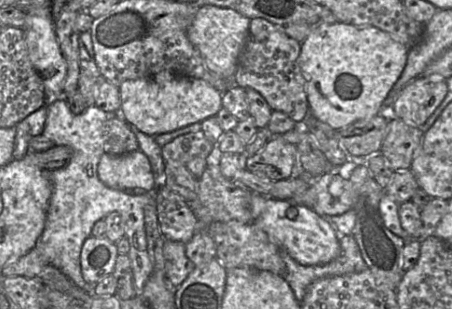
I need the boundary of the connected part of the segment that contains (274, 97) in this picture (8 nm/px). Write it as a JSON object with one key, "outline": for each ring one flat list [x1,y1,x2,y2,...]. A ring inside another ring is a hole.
{"outline":[[264,18,250,19,247,41,238,58,234,82,243,88,252,88,260,93,272,110,287,114,295,122,302,121,308,112,306,82,299,66,301,43,289,37,284,30]]}

